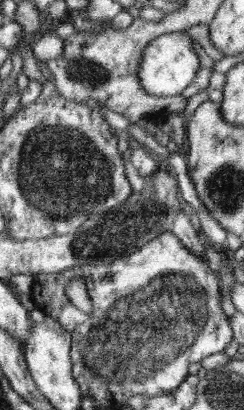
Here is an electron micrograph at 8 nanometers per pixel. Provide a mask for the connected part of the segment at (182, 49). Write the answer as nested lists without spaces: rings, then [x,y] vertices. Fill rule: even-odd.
[[[183,31],[160,35],[151,40],[144,49],[138,76],[143,87],[156,96],[174,96],[181,92],[195,79],[199,67],[199,57],[193,48],[191,36]]]

